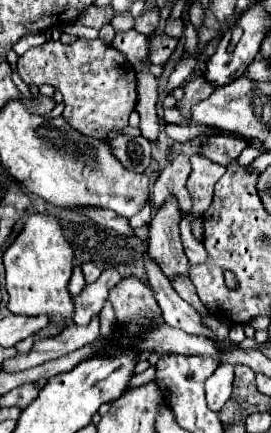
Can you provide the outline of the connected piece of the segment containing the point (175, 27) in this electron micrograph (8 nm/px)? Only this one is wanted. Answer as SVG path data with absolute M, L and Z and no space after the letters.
M169 16L165 22L165 34L173 36L173 38L181 38L183 36L183 20Z

